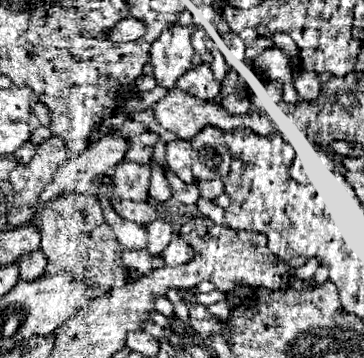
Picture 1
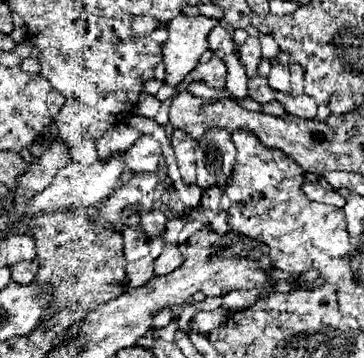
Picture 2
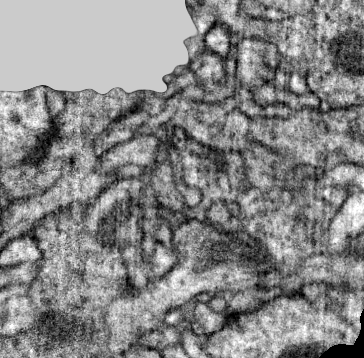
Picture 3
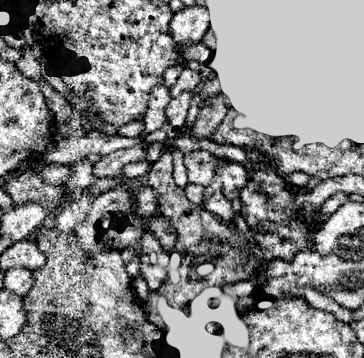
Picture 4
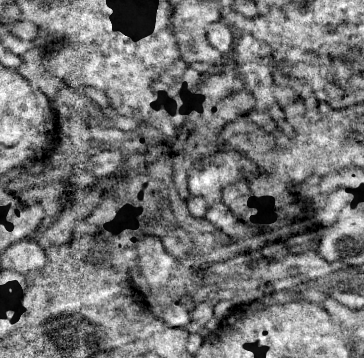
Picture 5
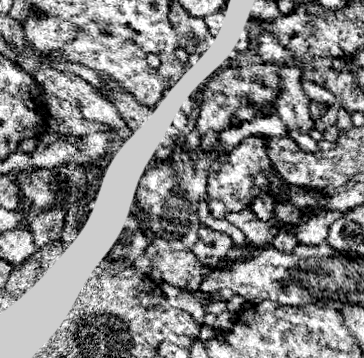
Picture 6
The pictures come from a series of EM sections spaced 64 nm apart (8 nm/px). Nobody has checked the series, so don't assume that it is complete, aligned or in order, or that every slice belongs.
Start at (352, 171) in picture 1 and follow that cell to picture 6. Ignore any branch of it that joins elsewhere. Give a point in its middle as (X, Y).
(360, 230)

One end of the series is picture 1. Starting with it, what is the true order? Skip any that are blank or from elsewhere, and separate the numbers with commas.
1, 2, 3, 4, 5, 6

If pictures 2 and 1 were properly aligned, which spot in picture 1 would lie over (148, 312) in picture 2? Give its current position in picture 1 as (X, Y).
(158, 302)

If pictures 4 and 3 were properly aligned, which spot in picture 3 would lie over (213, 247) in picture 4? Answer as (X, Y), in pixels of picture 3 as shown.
(214, 252)

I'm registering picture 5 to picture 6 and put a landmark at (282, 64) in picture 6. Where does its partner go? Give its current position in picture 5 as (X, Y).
(259, 61)

